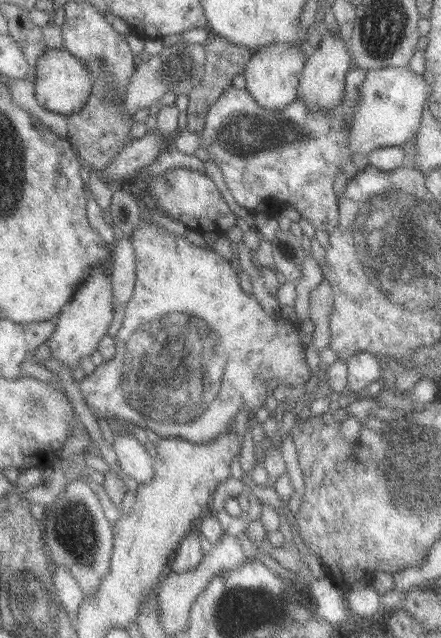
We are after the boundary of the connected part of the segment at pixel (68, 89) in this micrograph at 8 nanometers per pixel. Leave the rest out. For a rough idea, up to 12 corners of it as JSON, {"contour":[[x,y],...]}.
{"contour":[[63,49],[34,67],[35,102],[78,114],[91,92],[87,68]]}

